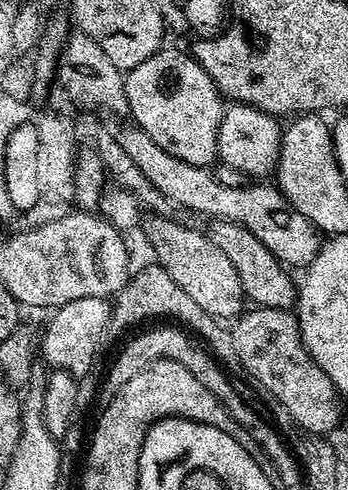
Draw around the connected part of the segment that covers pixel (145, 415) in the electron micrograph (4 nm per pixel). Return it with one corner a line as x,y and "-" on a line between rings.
158,359
143,367
141,373
136,373
130,381
125,381
125,385
114,388
112,395
115,396
100,413
85,455
135,455
139,459
143,438
149,428
162,419
176,418
213,425
213,429
229,433
229,437
236,439
241,449
245,449
245,453
249,453
249,457
257,461
260,446
249,435
249,429
245,429
245,425
241,425
238,418
231,416
226,408
219,407
215,399
183,367
178,367
177,363

